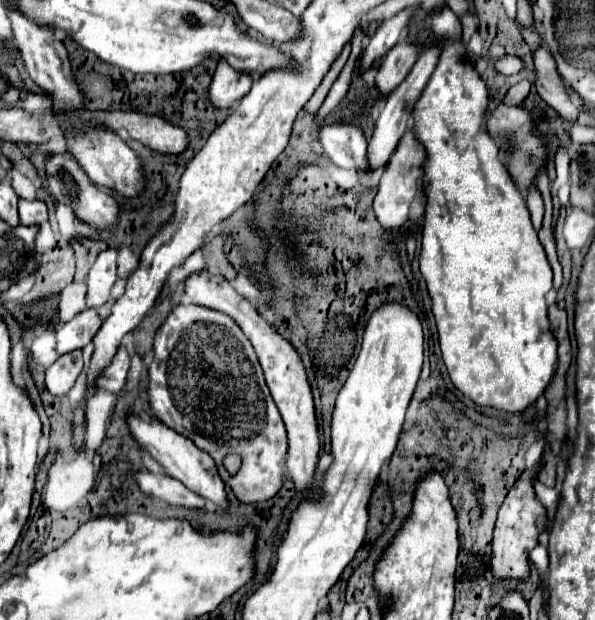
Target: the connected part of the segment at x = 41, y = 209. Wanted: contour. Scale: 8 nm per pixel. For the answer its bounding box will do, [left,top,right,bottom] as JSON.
[19,200,47,224]

